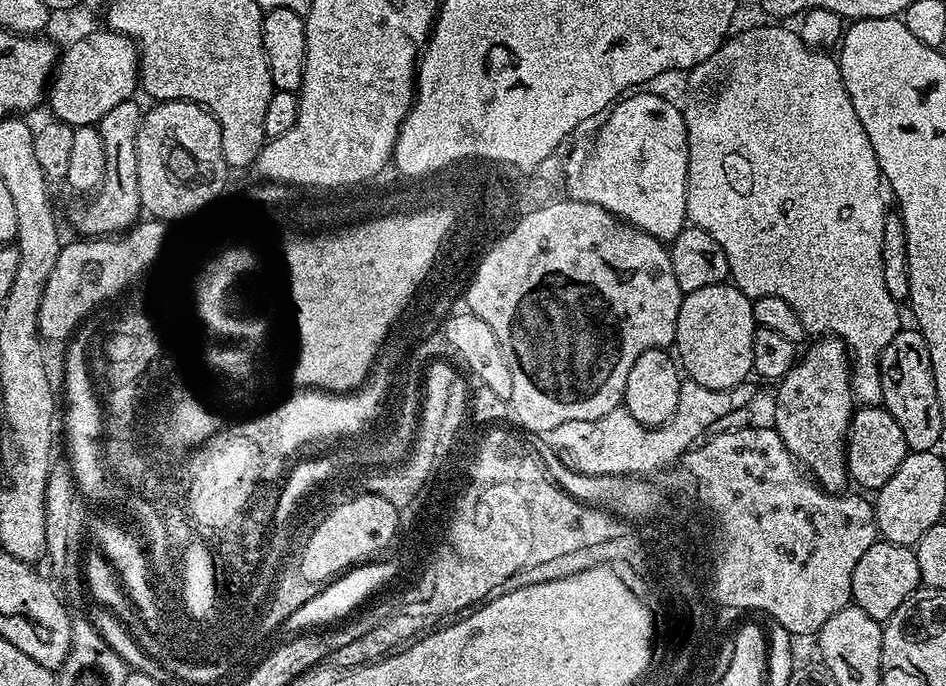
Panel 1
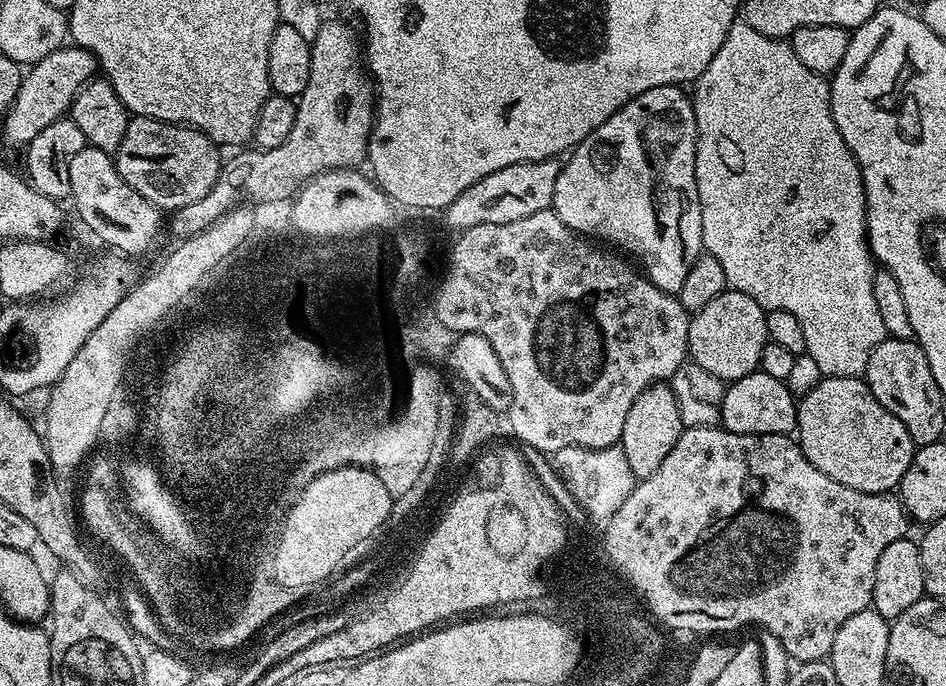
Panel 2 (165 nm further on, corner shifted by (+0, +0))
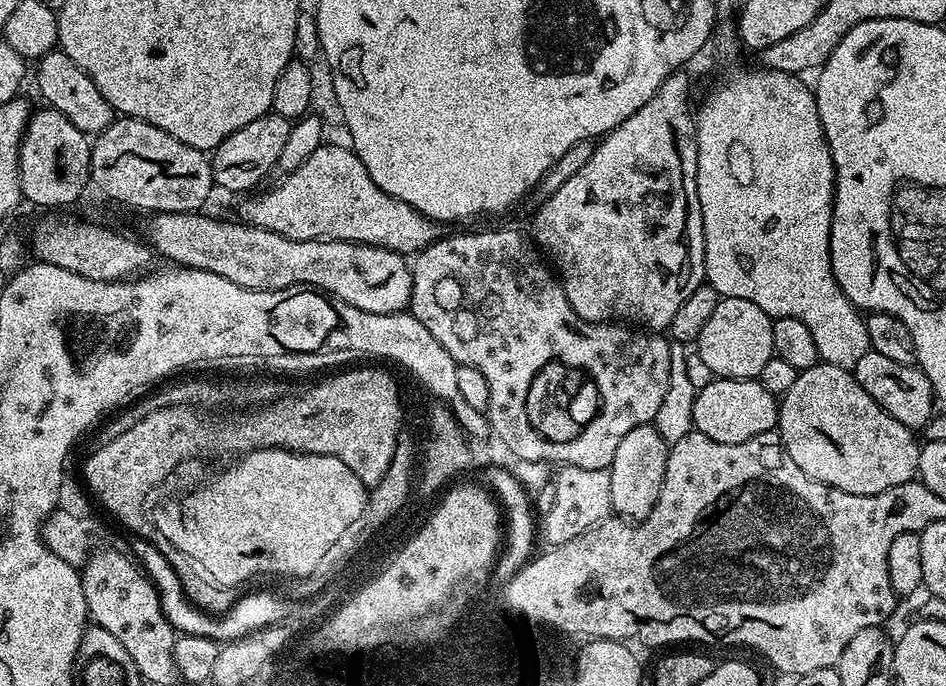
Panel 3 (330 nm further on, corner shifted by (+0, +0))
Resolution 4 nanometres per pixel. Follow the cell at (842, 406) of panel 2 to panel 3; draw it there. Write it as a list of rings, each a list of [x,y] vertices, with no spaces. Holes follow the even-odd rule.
[[[818,362],[797,371],[794,386],[786,390],[778,407],[778,435],[784,449],[807,476],[826,486],[846,490],[846,494],[882,494],[894,486],[902,486],[917,475],[921,449],[921,445],[916,444],[917,433],[902,426],[898,418],[886,414],[886,410],[882,410],[882,406],[878,406],[878,402],[874,402],[862,386],[858,386],[855,375],[849,369]]]

